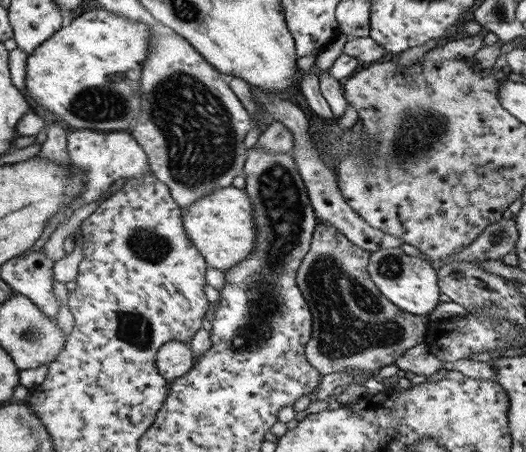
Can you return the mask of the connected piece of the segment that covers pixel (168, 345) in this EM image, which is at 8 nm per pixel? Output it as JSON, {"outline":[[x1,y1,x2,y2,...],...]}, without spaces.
{"outline":[[167,341,155,355,156,371,170,381,184,375,193,365,194,358,189,345,181,341]]}

